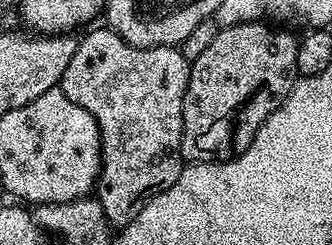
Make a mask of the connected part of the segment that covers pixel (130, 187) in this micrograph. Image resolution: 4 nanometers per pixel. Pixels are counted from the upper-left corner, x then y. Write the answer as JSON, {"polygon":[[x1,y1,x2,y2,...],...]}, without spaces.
{"polygon":[[101,25,77,42,58,90,94,117,100,134,100,178,94,188,109,224,122,229,158,193,178,181,182,109,190,61,176,47,135,47]]}

